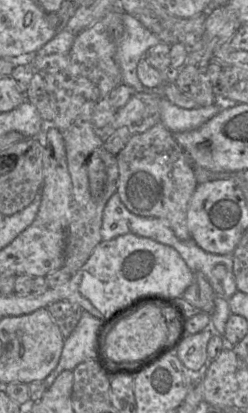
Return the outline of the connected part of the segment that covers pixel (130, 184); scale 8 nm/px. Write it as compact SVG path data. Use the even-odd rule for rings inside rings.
M162 122L149 130L132 134L117 156L119 177L116 194L135 215L159 218L170 226L180 240L190 240L187 228L188 204L198 186L192 161Z

